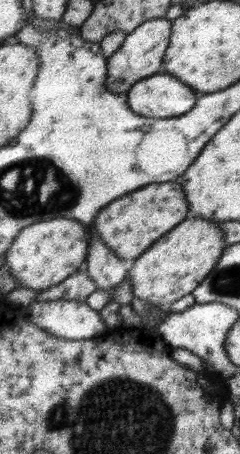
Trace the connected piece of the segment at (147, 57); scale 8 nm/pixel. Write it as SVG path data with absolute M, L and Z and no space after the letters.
M164 17L153 18L140 23L130 33L125 34L124 41L114 51L114 55L105 59L106 79L104 79L104 88L114 93L126 93L136 81L158 73L166 45L168 45L170 27L171 23Z

